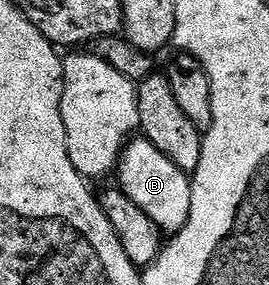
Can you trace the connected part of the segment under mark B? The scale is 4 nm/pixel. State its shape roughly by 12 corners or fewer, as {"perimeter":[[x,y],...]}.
{"perimeter":[[149,139],[125,144],[120,190],[176,233],[191,213],[190,176]]}

